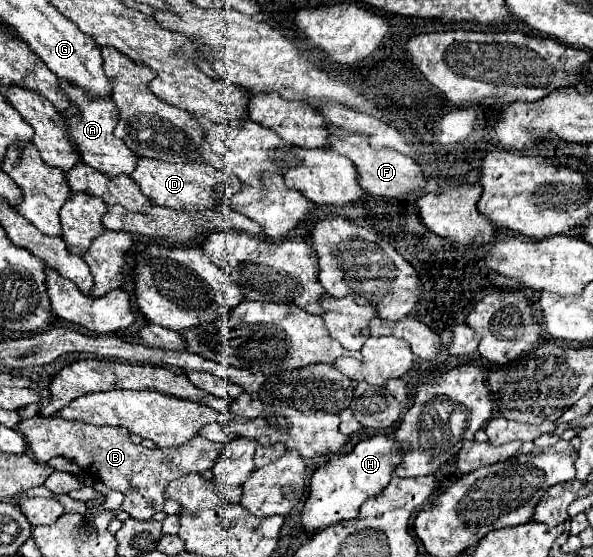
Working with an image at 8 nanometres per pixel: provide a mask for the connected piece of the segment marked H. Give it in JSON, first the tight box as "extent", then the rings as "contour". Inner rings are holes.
{"extent":[301,434,401,530],"contour":[[[373,434],[361,438],[349,452],[333,456],[325,466],[317,468],[311,476],[309,496],[305,500],[301,522],[305,530],[323,530],[341,520],[351,520],[357,516],[359,506],[381,492],[393,478],[393,468],[401,464],[401,448],[391,434]]]}

